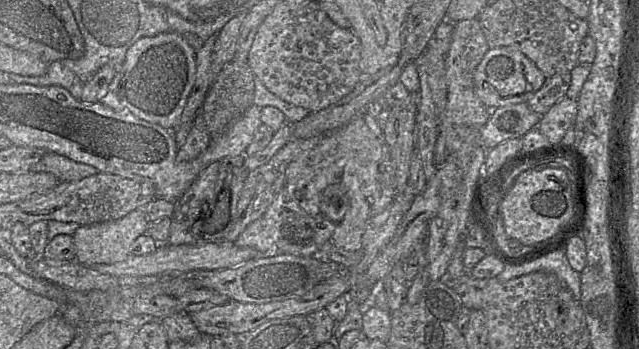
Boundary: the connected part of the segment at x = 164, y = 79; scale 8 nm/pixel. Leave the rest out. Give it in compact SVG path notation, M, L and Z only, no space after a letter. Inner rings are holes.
M178 33L142 37L126 52L108 93L99 101L114 110L127 109L136 117L175 130L196 79L196 50Z

